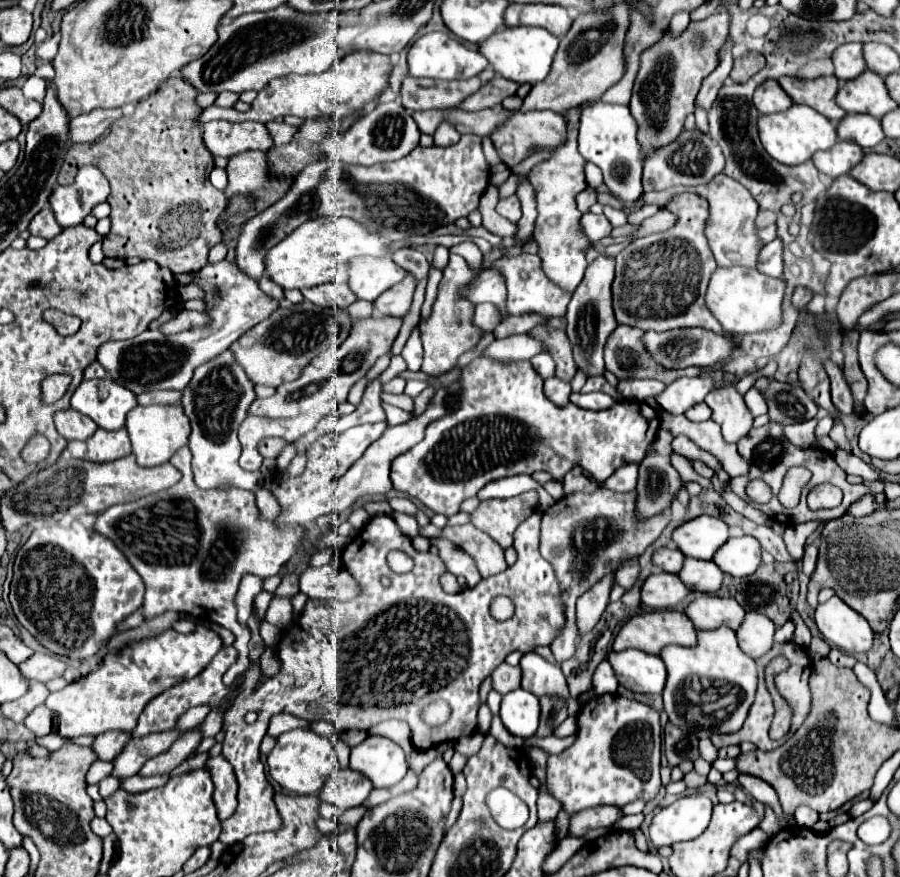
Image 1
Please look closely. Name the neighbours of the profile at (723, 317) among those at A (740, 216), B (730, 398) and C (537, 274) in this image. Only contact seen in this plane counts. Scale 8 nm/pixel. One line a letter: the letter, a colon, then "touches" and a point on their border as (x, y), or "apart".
A: touches (739, 267)
B: apart
C: apart

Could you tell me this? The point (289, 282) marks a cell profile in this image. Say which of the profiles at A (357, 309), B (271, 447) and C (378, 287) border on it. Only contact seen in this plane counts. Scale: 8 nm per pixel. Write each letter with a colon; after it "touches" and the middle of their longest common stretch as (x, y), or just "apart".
A: apart
B: apart
C: touches (362, 256)

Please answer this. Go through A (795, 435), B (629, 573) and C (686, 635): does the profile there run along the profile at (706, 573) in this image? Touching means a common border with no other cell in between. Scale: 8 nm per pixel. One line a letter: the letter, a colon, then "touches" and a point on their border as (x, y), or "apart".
A: apart
B: apart
C: apart

